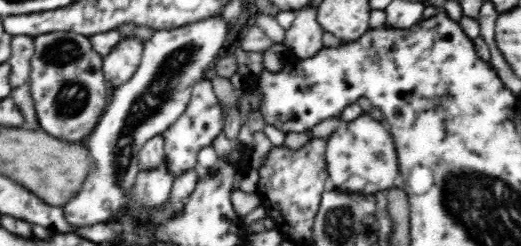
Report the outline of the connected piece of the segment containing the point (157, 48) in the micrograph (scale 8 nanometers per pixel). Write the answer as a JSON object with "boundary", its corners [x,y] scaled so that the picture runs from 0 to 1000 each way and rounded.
{"boundary":[[[409,69],[326,122],[305,122],[274,183],[273,236],[263,289],[240,346],[215,362],[211,415],[190,480],[175,549],[163,565],[173,634],[180,646],[180,691],[165,720],[155,776],[142,793],[121,841],[121,878],[129,911],[142,931],[167,931],[190,907],[205,907],[217,874],[236,846],[236,785],[251,768],[267,703],[265,622],[271,598],[294,549],[313,541],[330,500],[344,484],[365,415],[372,346],[393,321],[395,289],[417,244],[417,215],[434,167],[436,93],[428,69]]]}

